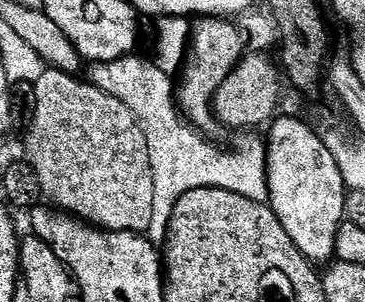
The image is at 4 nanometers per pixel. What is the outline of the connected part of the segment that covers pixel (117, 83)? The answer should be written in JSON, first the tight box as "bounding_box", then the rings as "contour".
{"bounding_box":[88,54,253,232],"contour":[[[136,54],[126,55],[110,63],[94,63],[88,69],[88,82],[98,87],[103,93],[123,101],[143,129],[147,149],[151,157],[151,173],[155,189],[153,206],[153,227],[158,232],[169,230],[171,213],[175,201],[191,189],[227,189],[231,193],[252,196],[253,159],[249,155],[228,155],[209,143],[204,143],[202,132],[194,129],[179,110],[175,83],[169,80],[170,72],[158,66],[156,62],[148,63],[137,59]]]}

